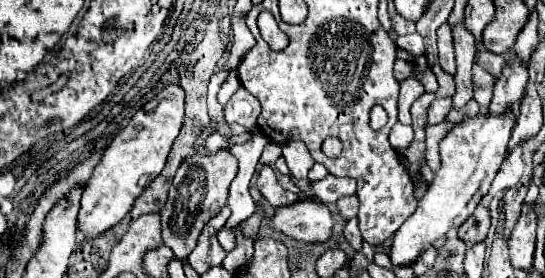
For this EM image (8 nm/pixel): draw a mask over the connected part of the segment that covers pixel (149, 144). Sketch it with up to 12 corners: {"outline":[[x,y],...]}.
{"outline":[[164,87],[106,147],[80,201],[86,239],[160,175],[184,121]]}

